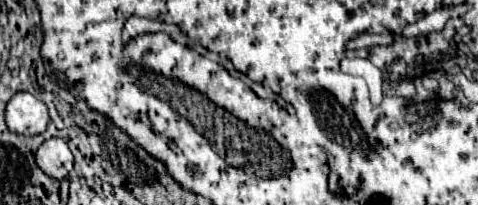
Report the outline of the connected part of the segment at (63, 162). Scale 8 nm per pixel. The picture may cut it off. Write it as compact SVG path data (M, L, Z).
M52 137L52 139L46 139L36 151L36 163L48 177L54 177L60 181L68 177L68 173L72 171L74 155L64 139Z

